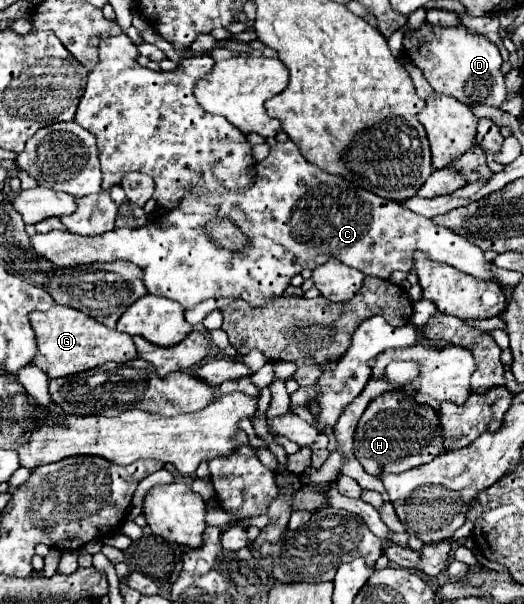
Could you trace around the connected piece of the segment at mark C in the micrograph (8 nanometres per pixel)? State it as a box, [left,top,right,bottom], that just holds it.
[32,140,496,308]

